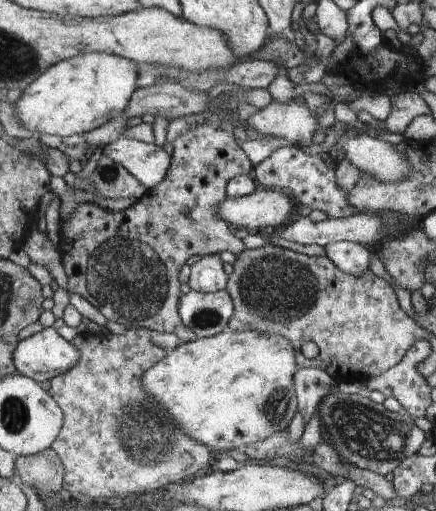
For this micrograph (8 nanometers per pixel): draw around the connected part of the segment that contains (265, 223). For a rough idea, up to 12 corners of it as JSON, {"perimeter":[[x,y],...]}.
{"perimeter":[[276,188],[226,199],[219,206],[234,229],[280,227],[296,210]]}

